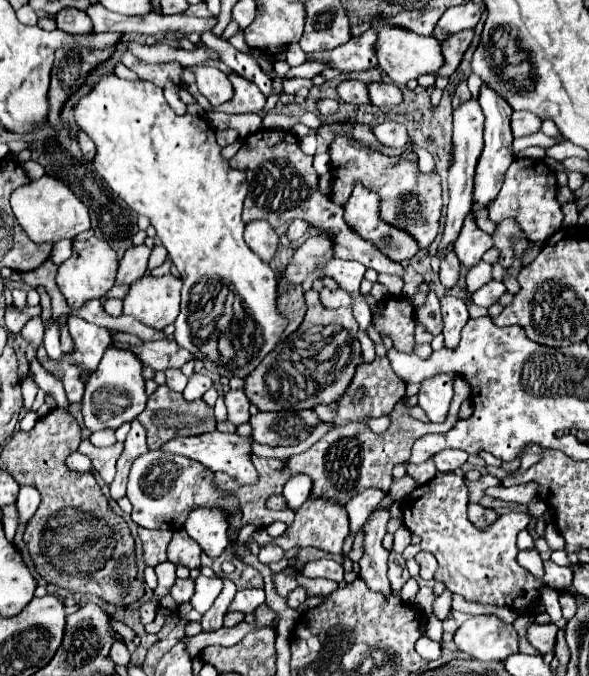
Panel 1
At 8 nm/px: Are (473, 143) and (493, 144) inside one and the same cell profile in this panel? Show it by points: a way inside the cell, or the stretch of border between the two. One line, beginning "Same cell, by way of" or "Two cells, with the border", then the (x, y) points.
Two cells, with the border (475, 204), (473, 201), (474, 178), (476, 166), (484, 149), (483, 133), (485, 128), (485, 116), (480, 108), (478, 99)

